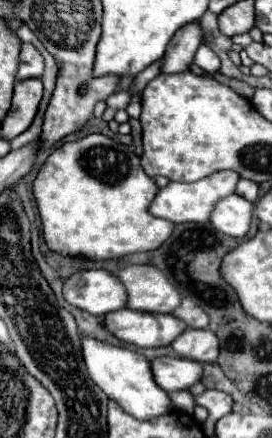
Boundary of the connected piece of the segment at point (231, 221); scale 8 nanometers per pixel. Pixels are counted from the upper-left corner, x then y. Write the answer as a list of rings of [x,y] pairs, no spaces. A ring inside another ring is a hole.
[[[233,193],[217,203],[213,215],[209,217],[209,223],[213,223],[217,231],[229,237],[245,237],[251,223],[251,209],[253,203]]]

